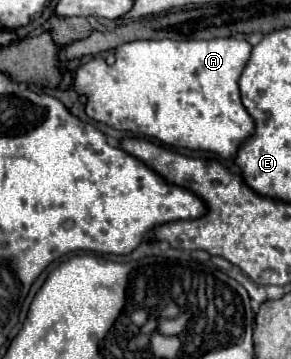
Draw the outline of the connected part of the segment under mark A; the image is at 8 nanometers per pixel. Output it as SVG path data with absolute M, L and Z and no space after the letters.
M243 39L137 40L115 50L113 65L107 65L105 59L93 59L81 65L75 71L73 89L87 97L85 115L93 121L153 137L171 147L211 151L223 159L231 159L237 147L255 131L255 123L241 103L237 85L249 61L249 53L251 45Z

